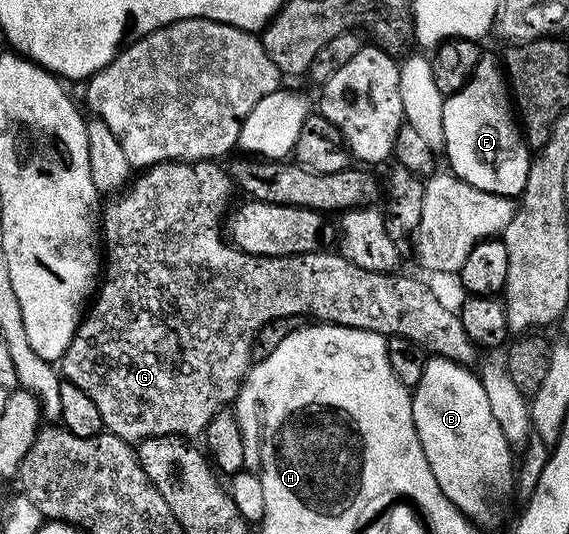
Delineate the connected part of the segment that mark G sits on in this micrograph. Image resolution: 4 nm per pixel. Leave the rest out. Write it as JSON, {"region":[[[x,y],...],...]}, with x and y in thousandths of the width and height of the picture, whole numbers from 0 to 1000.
{"region":[[[381,301],[283,303],[272,311],[258,311],[223,346],[220,356],[206,367],[195,369],[188,376],[193,378],[188,386],[185,380],[176,401],[176,431],[183,440],[183,511],[178,515],[176,534],[170,537],[162,571],[149,582],[137,618],[130,624],[125,648],[107,670],[105,700],[114,713],[134,719],[134,727],[141,727],[141,734],[151,736],[167,753],[179,781],[179,796],[192,811],[211,816],[230,831],[241,831],[251,820],[272,820],[297,813],[325,816],[334,824],[341,824],[346,813],[348,818],[360,815],[373,779],[380,779],[380,772],[399,766],[417,747],[425,710],[431,708],[432,695],[443,684],[446,635],[453,631],[462,614],[499,592],[536,592],[540,588],[545,594],[540,597],[557,599],[566,607],[652,618],[687,633],[715,633],[731,642],[750,665],[764,670],[786,670],[814,682],[826,682],[826,676],[831,674],[837,650],[815,622],[812,601],[805,597],[803,586],[796,579],[791,582],[735,521],[712,521],[707,509],[689,513],[670,513],[664,506],[647,509],[647,502],[629,502],[605,478],[596,472],[578,476],[571,464],[561,464],[545,476],[515,476],[490,483],[432,476],[418,466],[394,444],[394,410],[401,399],[401,388],[406,384],[404,369],[409,363],[415,363],[415,350],[411,339],[404,335],[404,320]]]}

